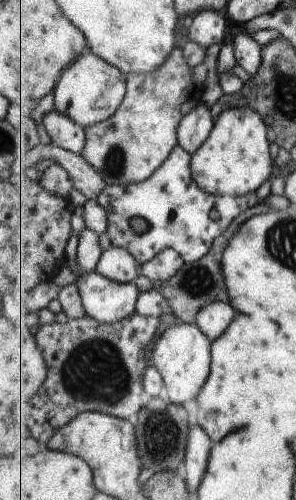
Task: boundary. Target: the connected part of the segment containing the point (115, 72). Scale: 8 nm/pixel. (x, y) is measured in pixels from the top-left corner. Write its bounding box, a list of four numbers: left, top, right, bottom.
[51,51,127,128]

